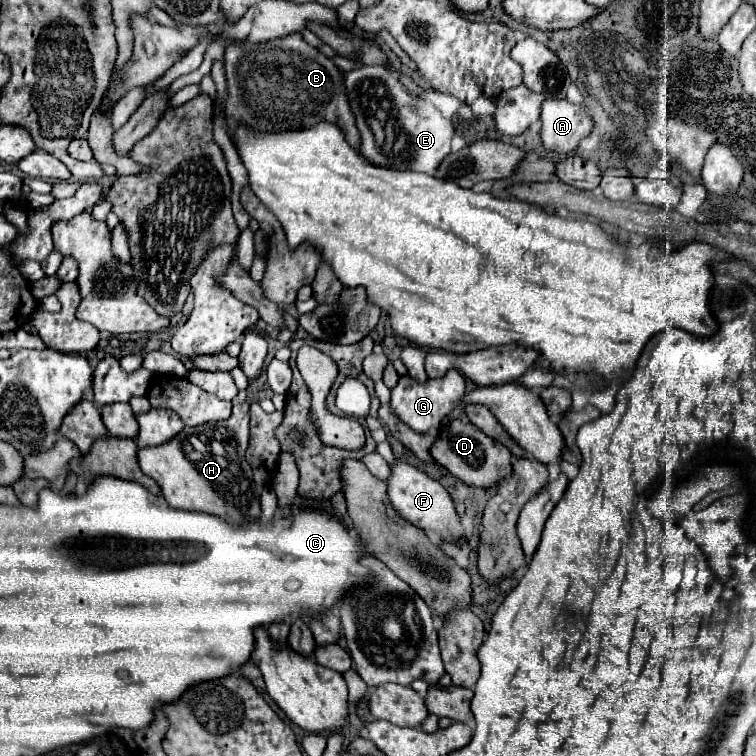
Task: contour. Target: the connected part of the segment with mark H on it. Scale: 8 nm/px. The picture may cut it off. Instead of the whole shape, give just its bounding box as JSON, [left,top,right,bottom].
[138,402,260,522]

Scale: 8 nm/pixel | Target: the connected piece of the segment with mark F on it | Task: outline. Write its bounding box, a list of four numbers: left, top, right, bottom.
[388,460,464,540]

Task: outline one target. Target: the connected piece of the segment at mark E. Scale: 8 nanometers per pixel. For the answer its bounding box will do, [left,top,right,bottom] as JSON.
[344,64,456,174]

